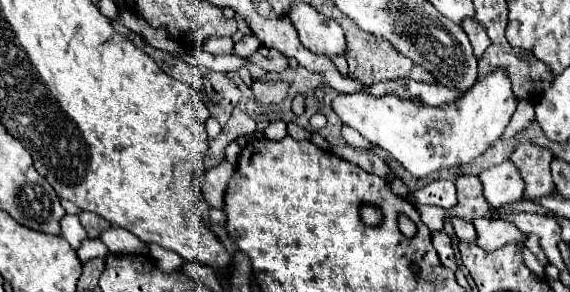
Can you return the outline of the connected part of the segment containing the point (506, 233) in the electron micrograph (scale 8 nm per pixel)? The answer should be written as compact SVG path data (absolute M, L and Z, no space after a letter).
M476 219L474 221L478 233L478 245L484 251L494 251L506 243L522 244L526 236L520 233L512 223L506 221L490 221L490 219Z

